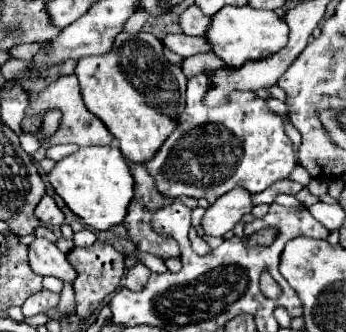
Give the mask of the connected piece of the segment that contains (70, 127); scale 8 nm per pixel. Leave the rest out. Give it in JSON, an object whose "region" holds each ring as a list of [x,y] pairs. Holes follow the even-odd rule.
{"region":[[[68,74],[68,76],[60,76],[58,80],[54,80],[52,84],[48,84],[42,92],[32,92],[30,94],[30,102],[26,106],[26,112],[24,112],[24,118],[20,122],[20,128],[22,132],[28,132],[28,134],[34,134],[40,142],[40,146],[44,148],[52,148],[56,144],[76,144],[76,146],[104,146],[104,144],[110,144],[112,142],[112,134],[106,130],[104,122],[98,120],[94,114],[88,112],[88,108],[84,106],[84,100],[82,100],[82,94],[80,94],[80,86],[78,86],[78,78],[74,74]],[[48,110],[60,110],[62,112],[62,118],[60,118],[60,126],[56,130],[56,134],[52,136],[42,136],[42,118]]]}

